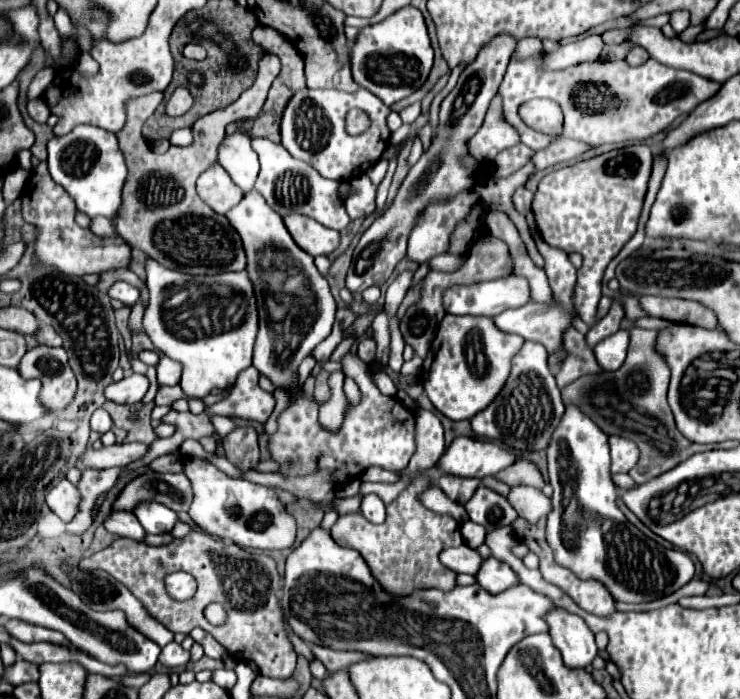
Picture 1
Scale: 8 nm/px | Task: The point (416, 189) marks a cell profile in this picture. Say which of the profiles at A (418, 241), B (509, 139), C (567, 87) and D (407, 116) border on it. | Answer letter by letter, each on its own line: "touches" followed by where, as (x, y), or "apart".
A: touches (424, 209)
B: touches (486, 112)
C: touches (504, 74)
D: apart

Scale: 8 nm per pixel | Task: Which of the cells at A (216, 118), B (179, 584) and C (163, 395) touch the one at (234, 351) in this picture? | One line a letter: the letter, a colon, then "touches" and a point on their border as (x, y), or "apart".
A: touches (192, 275)
B: apart
C: touches (182, 390)

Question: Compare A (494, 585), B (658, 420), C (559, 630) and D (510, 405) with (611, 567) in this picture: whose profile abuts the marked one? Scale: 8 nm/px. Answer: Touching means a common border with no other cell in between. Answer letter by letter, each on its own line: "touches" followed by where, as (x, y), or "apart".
A: apart
B: touches (588, 417)
C: apart
D: touches (555, 427)

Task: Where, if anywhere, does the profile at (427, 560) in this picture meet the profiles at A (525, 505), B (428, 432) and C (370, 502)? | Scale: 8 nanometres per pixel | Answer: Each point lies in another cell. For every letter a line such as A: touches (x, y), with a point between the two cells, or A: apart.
A: apart
B: touches (416, 474)
C: touches (374, 522)

